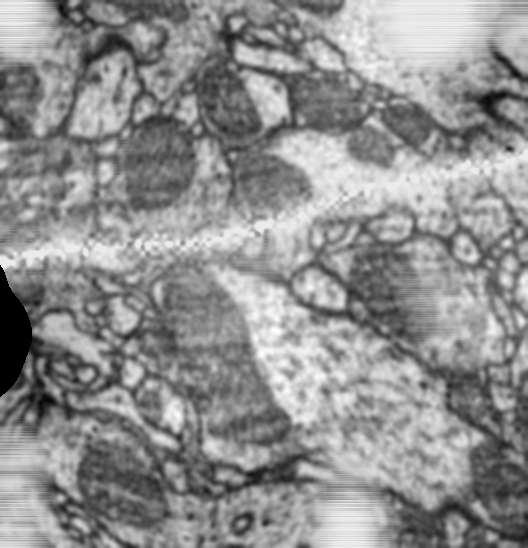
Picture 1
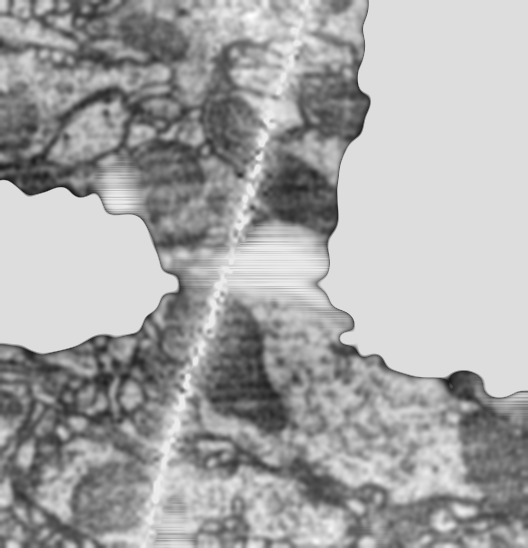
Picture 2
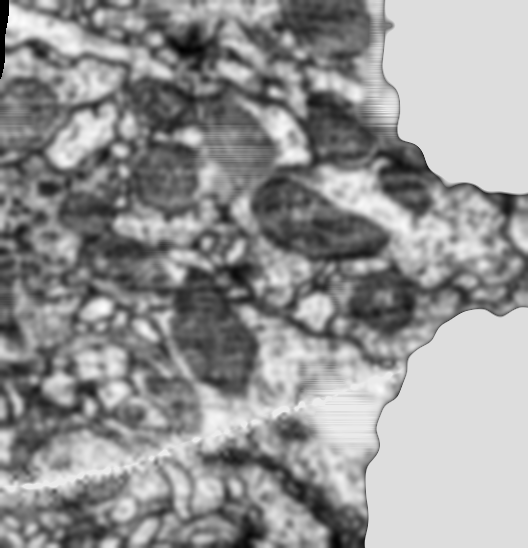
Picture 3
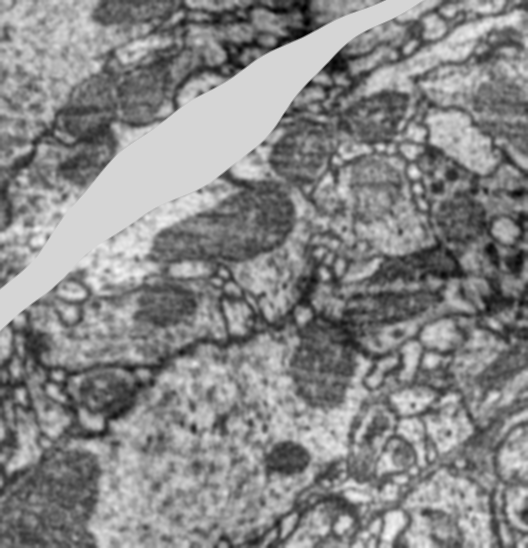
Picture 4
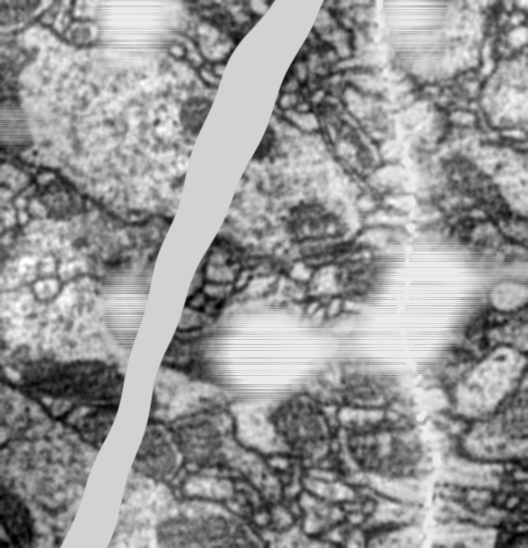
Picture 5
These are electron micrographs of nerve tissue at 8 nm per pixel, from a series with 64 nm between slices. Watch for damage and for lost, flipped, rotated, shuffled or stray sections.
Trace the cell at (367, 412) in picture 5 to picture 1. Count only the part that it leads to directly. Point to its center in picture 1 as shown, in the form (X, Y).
(189, 110)

